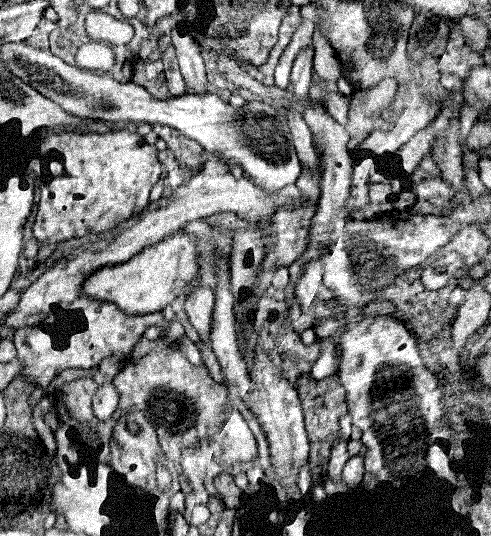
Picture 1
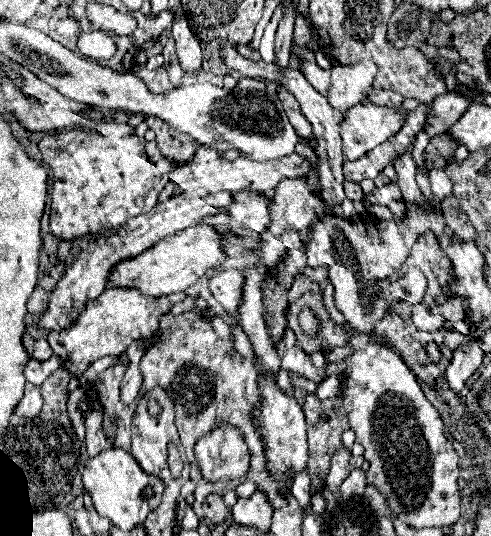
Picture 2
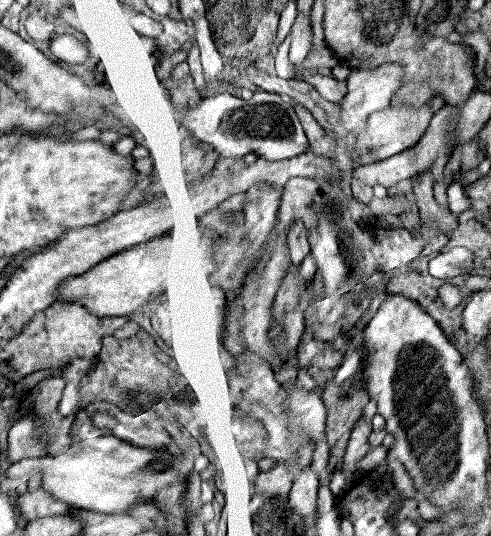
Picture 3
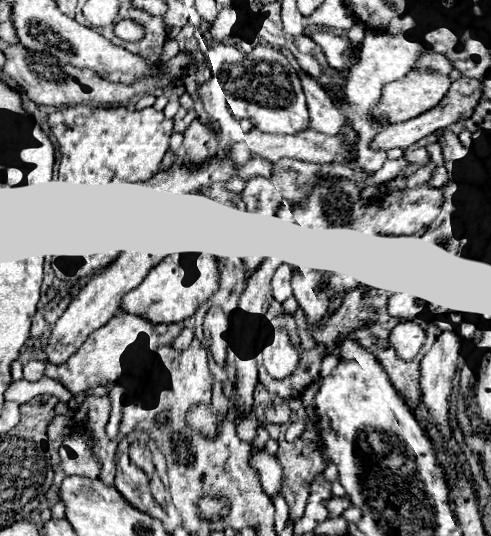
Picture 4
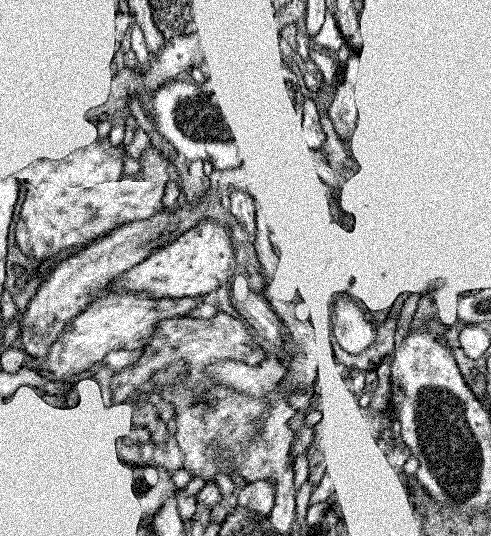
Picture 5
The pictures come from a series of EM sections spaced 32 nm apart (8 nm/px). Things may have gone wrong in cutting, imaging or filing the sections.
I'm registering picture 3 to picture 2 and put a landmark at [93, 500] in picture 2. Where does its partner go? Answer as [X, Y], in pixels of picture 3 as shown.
[41, 486]

